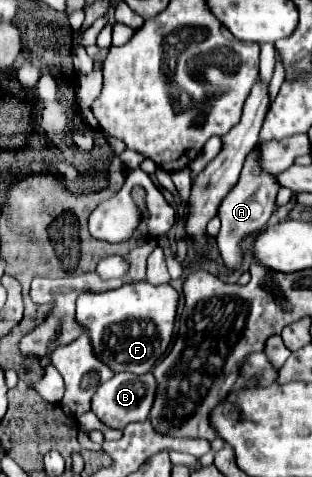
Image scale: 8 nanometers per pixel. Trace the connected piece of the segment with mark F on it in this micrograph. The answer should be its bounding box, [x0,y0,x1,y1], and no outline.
[77,281,179,375]

